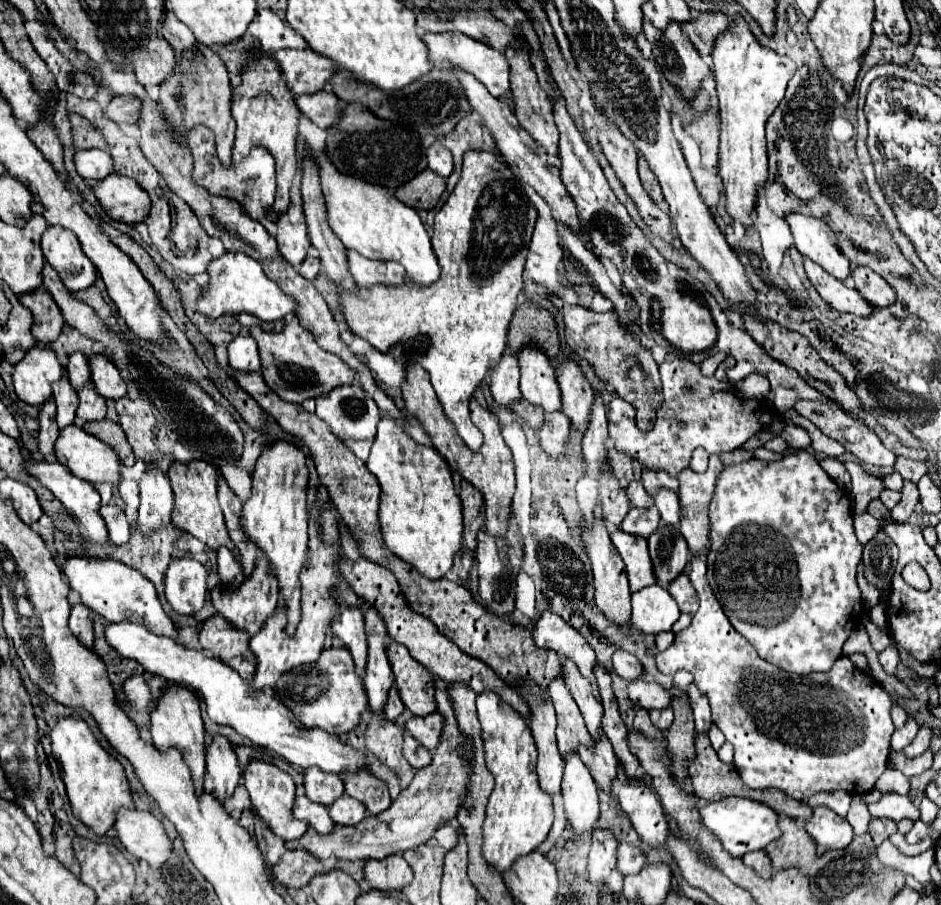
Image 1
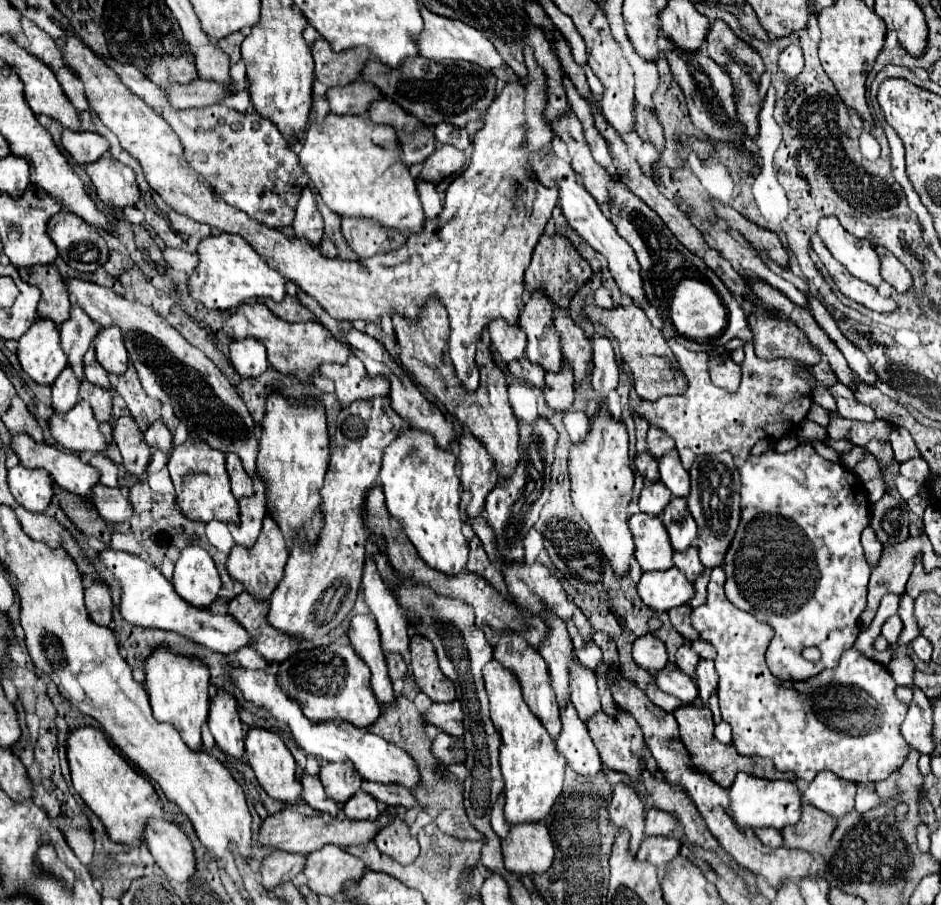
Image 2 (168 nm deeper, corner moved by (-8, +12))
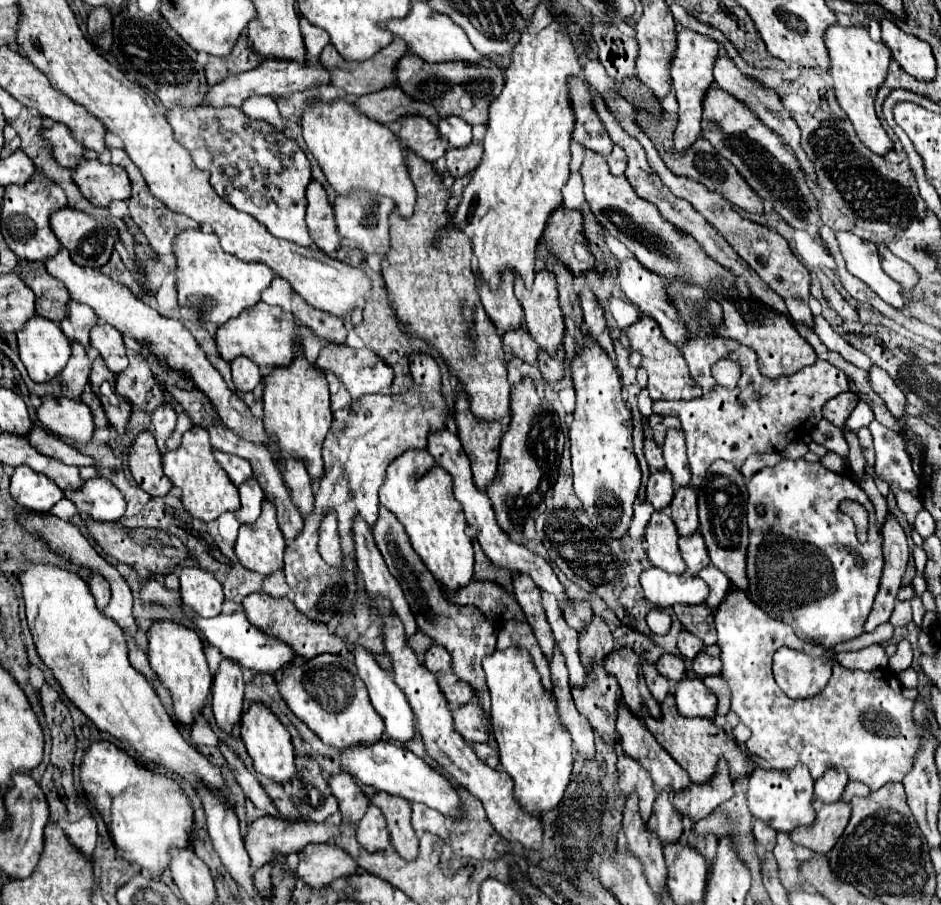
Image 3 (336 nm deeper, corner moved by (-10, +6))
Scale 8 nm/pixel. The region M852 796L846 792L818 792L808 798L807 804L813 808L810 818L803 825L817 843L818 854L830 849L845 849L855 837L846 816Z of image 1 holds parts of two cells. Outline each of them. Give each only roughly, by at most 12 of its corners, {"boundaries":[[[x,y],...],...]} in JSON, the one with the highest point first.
{"boundaries":[[[842,791],[818,792],[811,808],[826,806],[847,816],[852,796]],[[815,806],[803,825],[818,854],[855,837],[846,816]]]}

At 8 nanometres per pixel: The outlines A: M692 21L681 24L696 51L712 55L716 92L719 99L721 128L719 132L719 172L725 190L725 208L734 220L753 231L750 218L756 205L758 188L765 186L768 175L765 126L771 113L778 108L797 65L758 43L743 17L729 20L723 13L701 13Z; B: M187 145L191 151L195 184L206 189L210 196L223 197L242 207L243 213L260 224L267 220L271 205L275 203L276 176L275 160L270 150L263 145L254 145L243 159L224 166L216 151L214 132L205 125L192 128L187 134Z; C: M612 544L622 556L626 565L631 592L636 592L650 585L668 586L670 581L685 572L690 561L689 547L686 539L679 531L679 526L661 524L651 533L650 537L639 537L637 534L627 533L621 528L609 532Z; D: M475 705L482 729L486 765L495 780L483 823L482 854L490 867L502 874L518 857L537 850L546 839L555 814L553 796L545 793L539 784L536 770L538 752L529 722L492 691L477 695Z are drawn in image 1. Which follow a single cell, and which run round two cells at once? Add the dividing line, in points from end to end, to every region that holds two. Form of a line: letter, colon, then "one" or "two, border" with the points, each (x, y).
A: two, border (732, 21), (731, 25), (715, 39), (711, 54)
B: one
C: two, border (647, 538), (649, 556), (657, 583)
D: one

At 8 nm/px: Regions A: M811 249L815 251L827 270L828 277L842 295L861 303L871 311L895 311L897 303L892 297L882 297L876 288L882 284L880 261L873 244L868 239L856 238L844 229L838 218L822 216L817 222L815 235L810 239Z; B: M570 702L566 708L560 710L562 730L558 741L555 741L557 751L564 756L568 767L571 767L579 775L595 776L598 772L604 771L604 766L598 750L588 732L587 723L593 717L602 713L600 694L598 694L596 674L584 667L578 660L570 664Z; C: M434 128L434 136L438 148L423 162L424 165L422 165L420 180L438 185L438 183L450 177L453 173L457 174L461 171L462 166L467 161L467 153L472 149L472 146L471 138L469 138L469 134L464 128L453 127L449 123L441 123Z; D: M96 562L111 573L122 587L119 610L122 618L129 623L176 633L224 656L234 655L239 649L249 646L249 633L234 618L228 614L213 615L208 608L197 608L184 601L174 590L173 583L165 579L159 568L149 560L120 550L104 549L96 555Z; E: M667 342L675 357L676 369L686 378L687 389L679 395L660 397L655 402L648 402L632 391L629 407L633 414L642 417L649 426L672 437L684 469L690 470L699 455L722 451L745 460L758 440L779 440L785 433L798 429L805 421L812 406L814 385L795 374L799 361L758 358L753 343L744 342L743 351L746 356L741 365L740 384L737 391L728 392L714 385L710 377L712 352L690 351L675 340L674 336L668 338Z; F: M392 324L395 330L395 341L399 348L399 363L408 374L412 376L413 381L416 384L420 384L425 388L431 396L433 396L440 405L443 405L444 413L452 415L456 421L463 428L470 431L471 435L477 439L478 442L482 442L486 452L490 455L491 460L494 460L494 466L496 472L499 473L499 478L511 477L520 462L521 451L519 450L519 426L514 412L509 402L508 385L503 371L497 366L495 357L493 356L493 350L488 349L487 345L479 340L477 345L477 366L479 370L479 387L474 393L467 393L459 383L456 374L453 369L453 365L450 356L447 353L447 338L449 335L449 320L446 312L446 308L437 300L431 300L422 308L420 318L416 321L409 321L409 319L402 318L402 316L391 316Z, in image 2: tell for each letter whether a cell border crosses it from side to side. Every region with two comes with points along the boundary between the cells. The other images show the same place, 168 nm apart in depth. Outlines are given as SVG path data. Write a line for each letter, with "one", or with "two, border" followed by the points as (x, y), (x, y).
A: two, border (815, 235), (851, 274), (876, 287)
B: two, border (571, 701), (577, 716), (586, 724)
C: two, border (438, 145), (441, 143), (450, 144), (466, 153)
D: one
E: one
F: one

